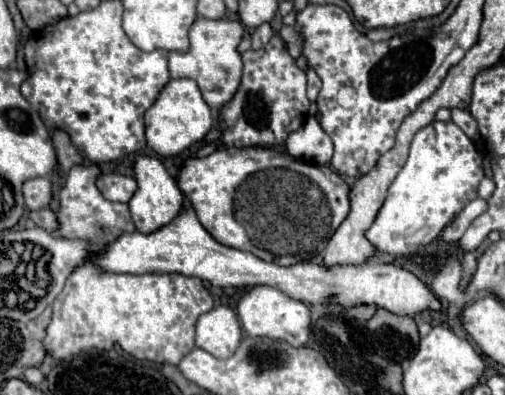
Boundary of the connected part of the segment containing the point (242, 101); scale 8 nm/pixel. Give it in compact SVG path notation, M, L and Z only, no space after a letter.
M274 34L270 38L270 42L266 44L266 48L262 48L262 50L244 52L242 60L244 60L242 84L240 84L236 96L232 98L232 102L228 102L220 110L222 142L226 146L236 146L236 148L242 148L242 146L280 146L280 144L284 144L290 130L298 130L304 124L304 110L306 110L306 116L308 116L310 102L304 96L306 72L296 66L296 60L288 54L286 44L280 38L280 34Z

